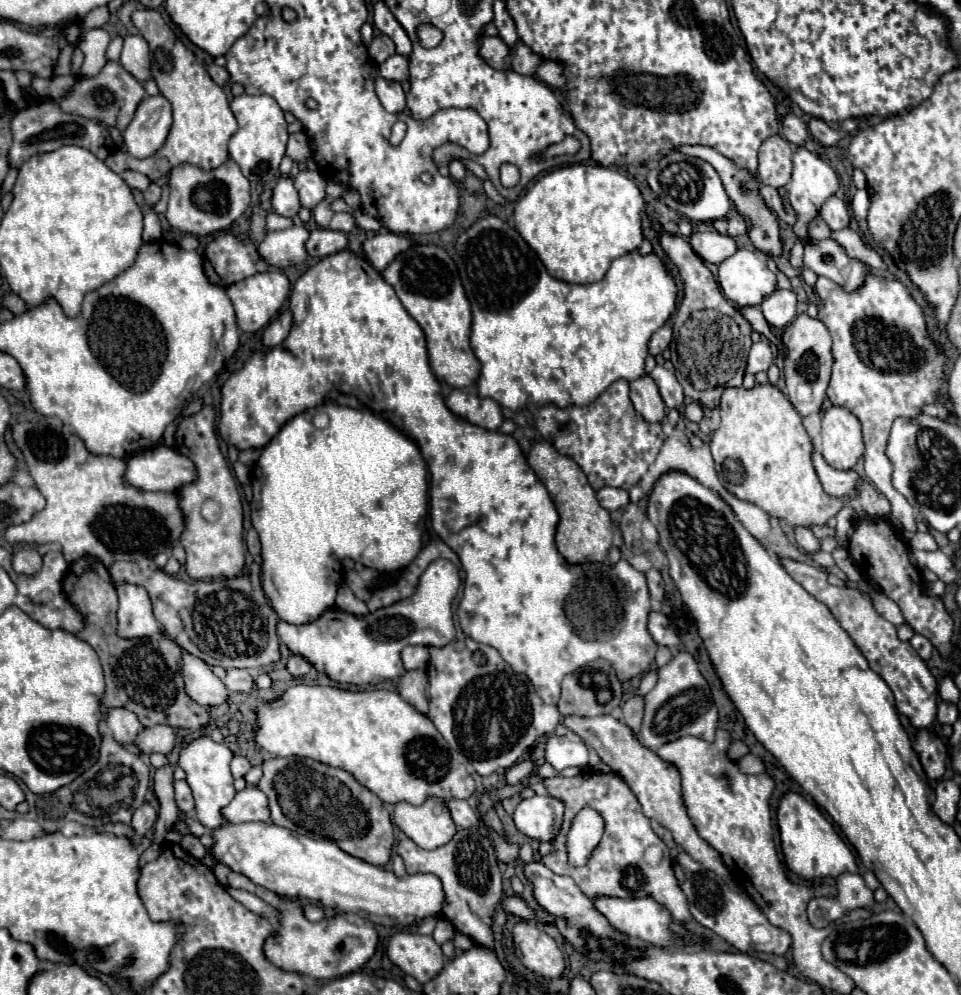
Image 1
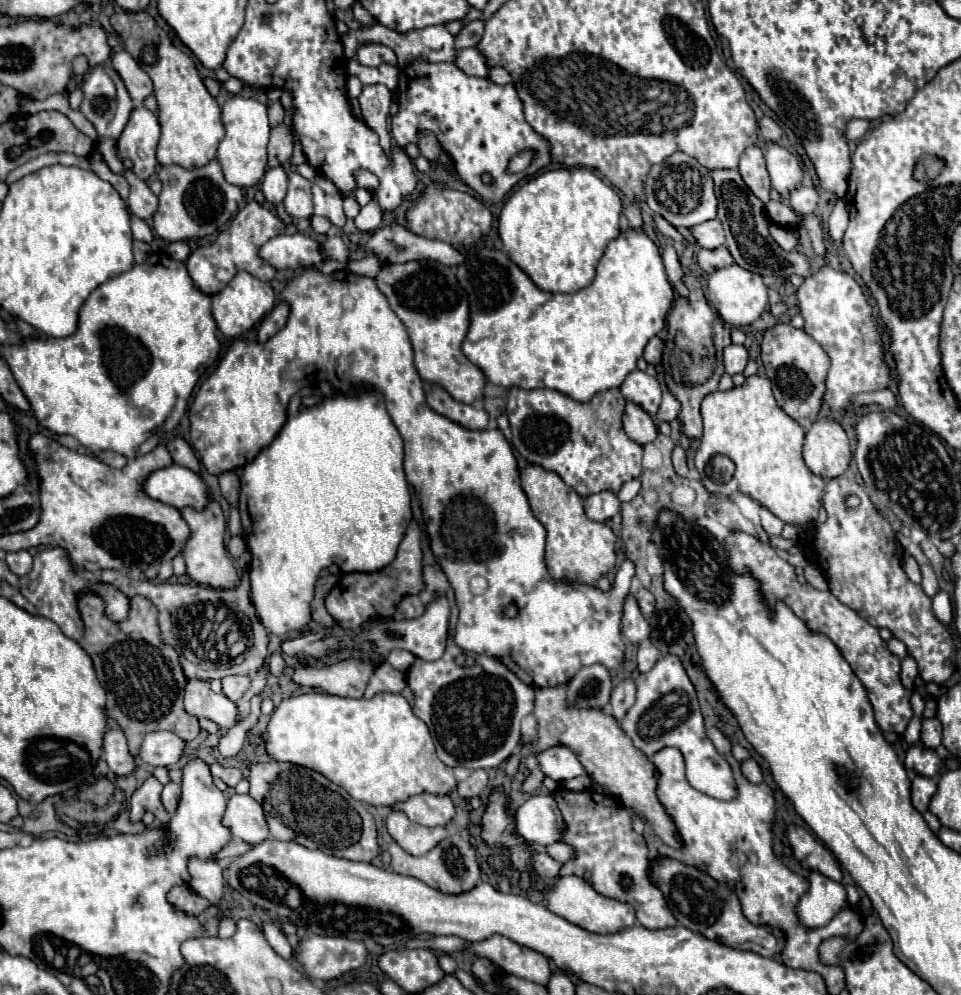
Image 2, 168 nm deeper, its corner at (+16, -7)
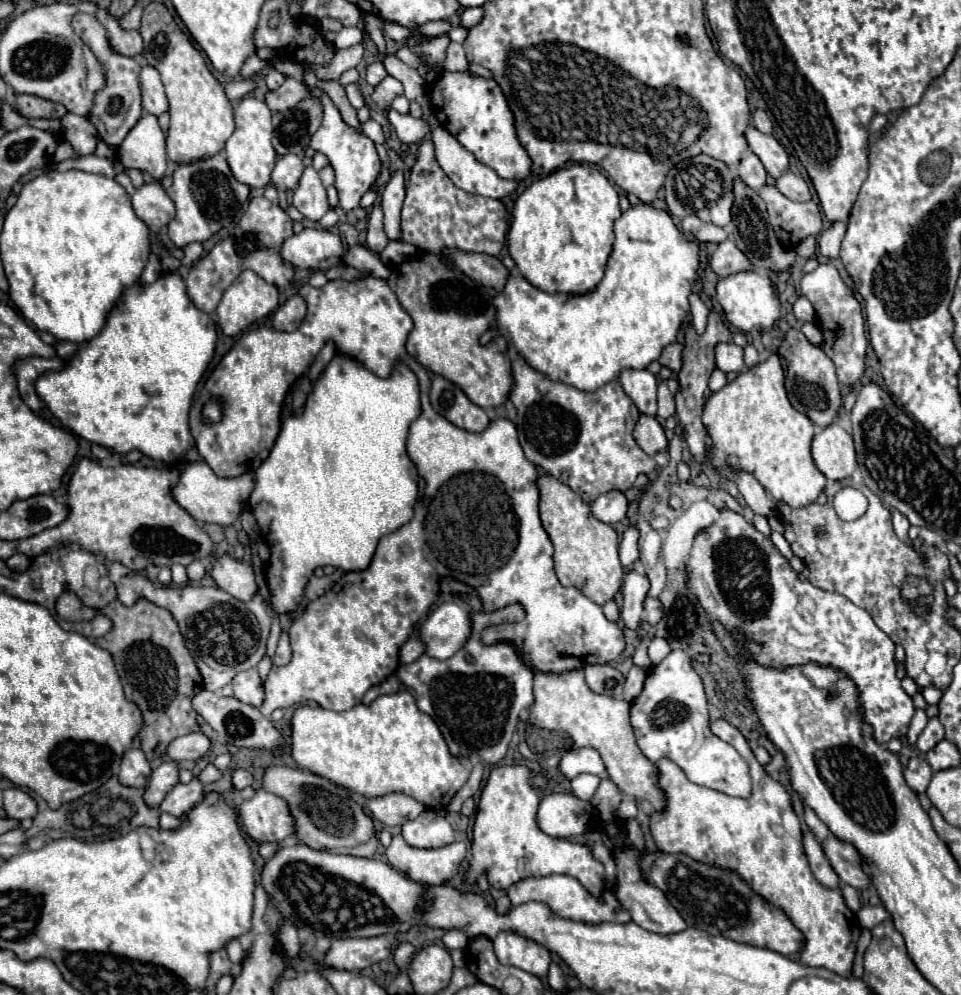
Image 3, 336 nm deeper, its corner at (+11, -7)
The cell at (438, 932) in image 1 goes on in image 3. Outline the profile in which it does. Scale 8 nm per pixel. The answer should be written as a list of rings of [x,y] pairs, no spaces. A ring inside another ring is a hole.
[[[501,931],[493,939],[493,945],[495,945],[495,955],[503,965],[519,967],[537,977],[547,975],[551,957],[543,945],[513,931]]]

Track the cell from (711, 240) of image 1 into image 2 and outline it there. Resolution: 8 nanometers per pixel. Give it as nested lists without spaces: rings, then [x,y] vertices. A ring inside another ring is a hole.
[[[718,247],[718,249],[700,249],[698,251],[698,265],[702,271],[706,273],[714,273],[716,269],[728,267],[732,265],[734,259],[730,255],[730,251],[726,247]]]

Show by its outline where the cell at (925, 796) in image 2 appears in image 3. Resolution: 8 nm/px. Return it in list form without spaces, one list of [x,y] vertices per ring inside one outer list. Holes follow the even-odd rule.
[[[917,755],[917,757],[911,757],[907,767],[905,767],[905,781],[907,785],[915,791],[915,793],[923,793],[933,777],[933,769],[929,767],[929,763],[925,761],[923,755]]]

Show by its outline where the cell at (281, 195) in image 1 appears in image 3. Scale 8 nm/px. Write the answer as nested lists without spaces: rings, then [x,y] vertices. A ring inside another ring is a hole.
[[[283,155],[277,159],[271,181],[277,189],[293,189],[299,181],[299,177],[303,175],[303,159],[299,155]]]

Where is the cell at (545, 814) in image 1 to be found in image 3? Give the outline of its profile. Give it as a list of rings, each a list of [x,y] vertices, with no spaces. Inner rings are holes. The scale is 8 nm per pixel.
[[[551,793],[541,799],[537,823],[543,833],[573,839],[587,831],[593,821],[593,805],[569,793]]]

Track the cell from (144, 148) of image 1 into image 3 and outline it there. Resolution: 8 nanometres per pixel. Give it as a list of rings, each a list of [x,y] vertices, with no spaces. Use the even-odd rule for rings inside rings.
[[[143,115],[139,123],[127,133],[125,141],[117,147],[117,157],[125,169],[139,169],[153,175],[157,181],[167,171],[166,134],[159,129],[153,115]]]

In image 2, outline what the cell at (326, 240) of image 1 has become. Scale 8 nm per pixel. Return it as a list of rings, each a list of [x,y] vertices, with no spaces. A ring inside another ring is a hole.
[[[328,237],[322,245],[320,251],[326,259],[336,259],[336,261],[348,261],[348,247],[340,237]]]

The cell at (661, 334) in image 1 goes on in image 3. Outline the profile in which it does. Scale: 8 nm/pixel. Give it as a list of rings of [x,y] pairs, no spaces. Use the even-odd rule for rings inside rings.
[[[671,343],[671,345],[667,345],[667,347],[663,349],[659,363],[661,363],[663,367],[671,369],[671,371],[679,371],[679,369],[681,369],[681,363],[683,363],[681,353],[683,353],[683,345],[681,345],[681,343]]]

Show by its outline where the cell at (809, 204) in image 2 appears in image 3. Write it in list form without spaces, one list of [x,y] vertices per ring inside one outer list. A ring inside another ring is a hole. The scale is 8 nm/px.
[[[785,171],[781,177],[777,177],[775,187],[791,201],[809,201],[811,199],[811,191],[809,191],[807,183],[803,181],[803,177],[793,175],[791,171]]]

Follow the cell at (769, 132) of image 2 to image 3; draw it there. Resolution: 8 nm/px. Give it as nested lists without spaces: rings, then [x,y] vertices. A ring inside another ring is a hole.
[[[755,109],[751,113],[751,125],[755,125],[763,133],[771,133],[771,129],[773,129],[773,123],[771,123],[771,119],[767,117],[767,113],[763,109]]]

